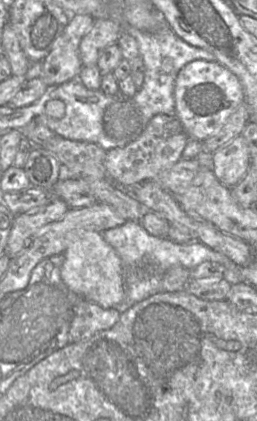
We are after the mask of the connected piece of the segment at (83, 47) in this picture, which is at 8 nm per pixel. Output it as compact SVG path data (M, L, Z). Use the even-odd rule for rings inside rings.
M110 18L94 19L91 30L82 38L79 45L83 65L95 66L101 50L116 44L122 27Z

